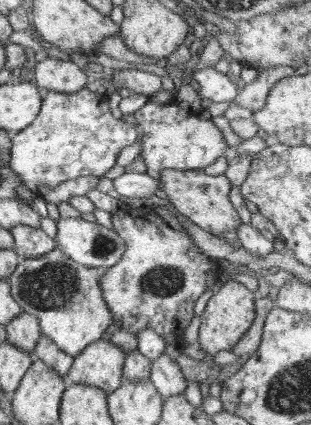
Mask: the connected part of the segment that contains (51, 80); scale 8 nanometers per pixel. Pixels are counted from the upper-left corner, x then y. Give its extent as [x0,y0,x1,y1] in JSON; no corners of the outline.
[35,57,90,93]

